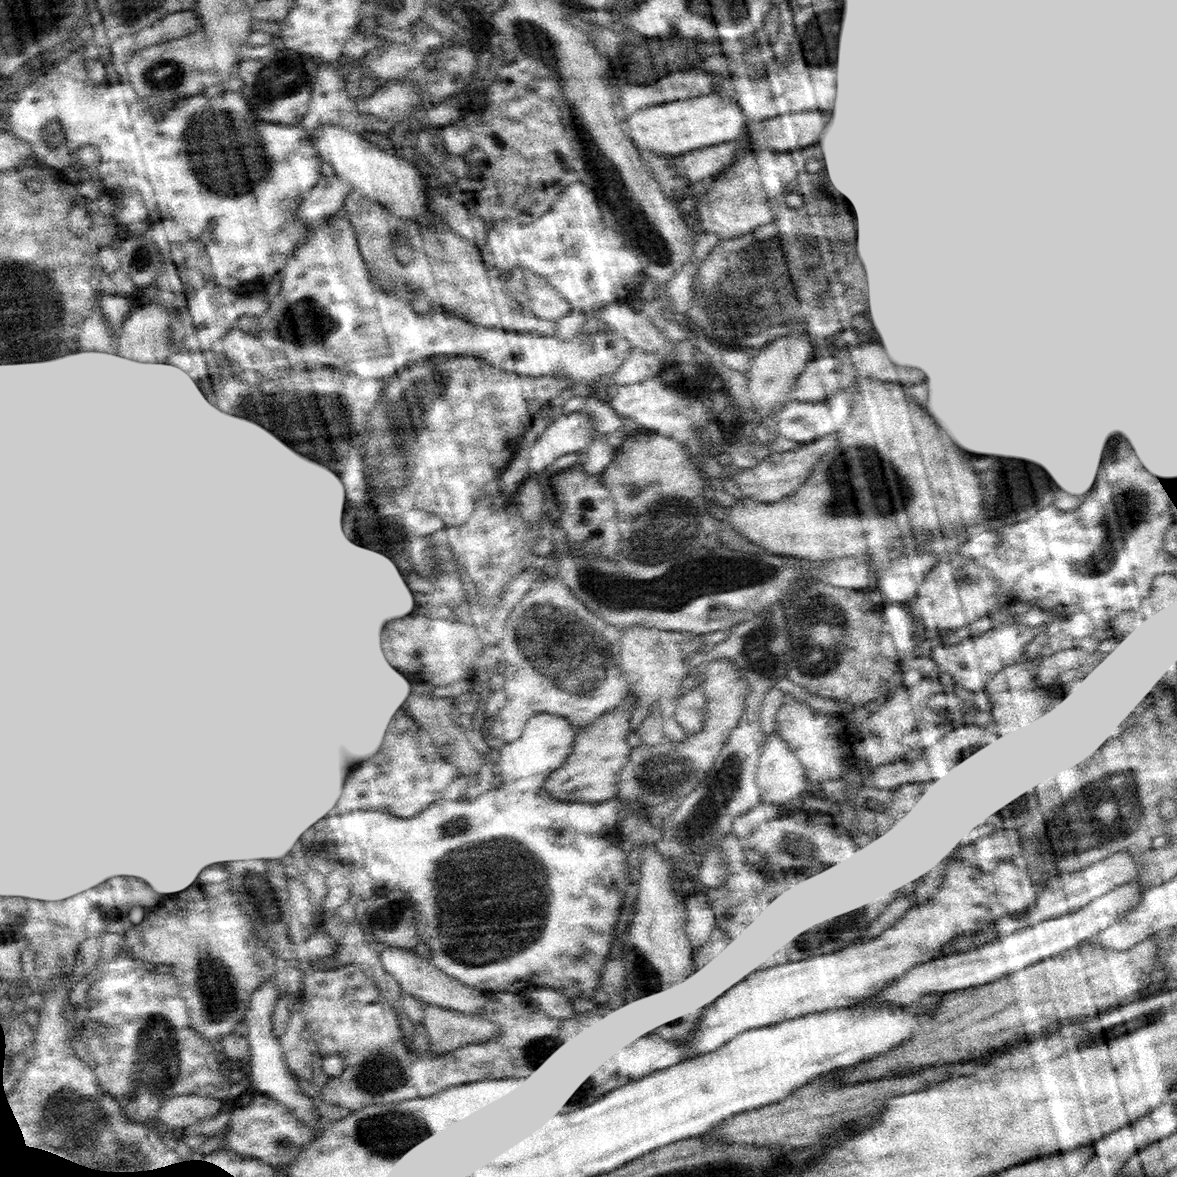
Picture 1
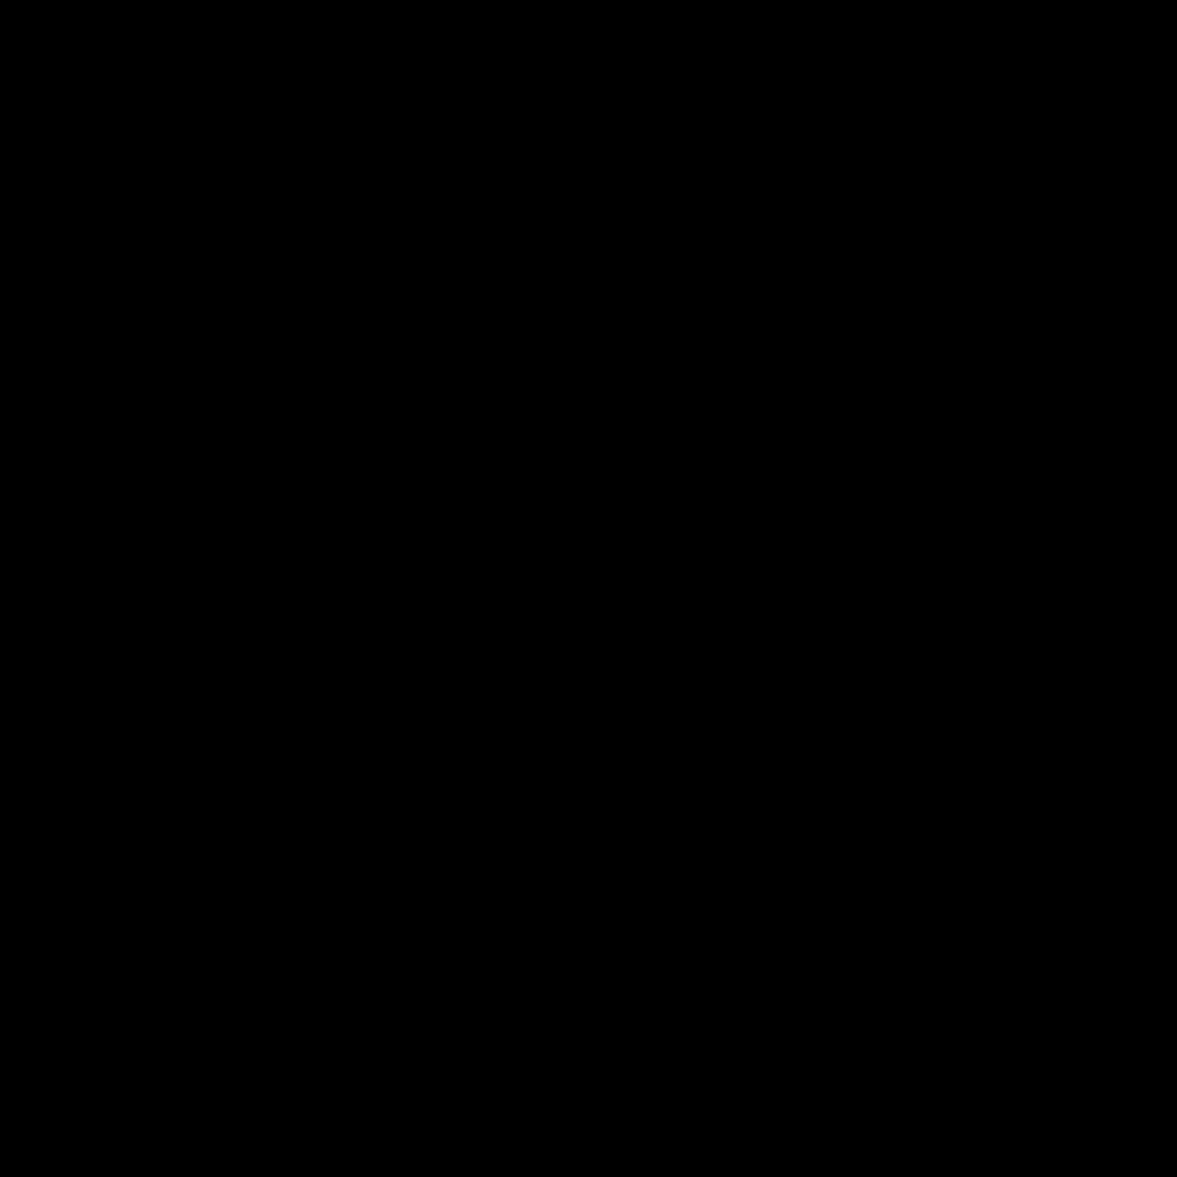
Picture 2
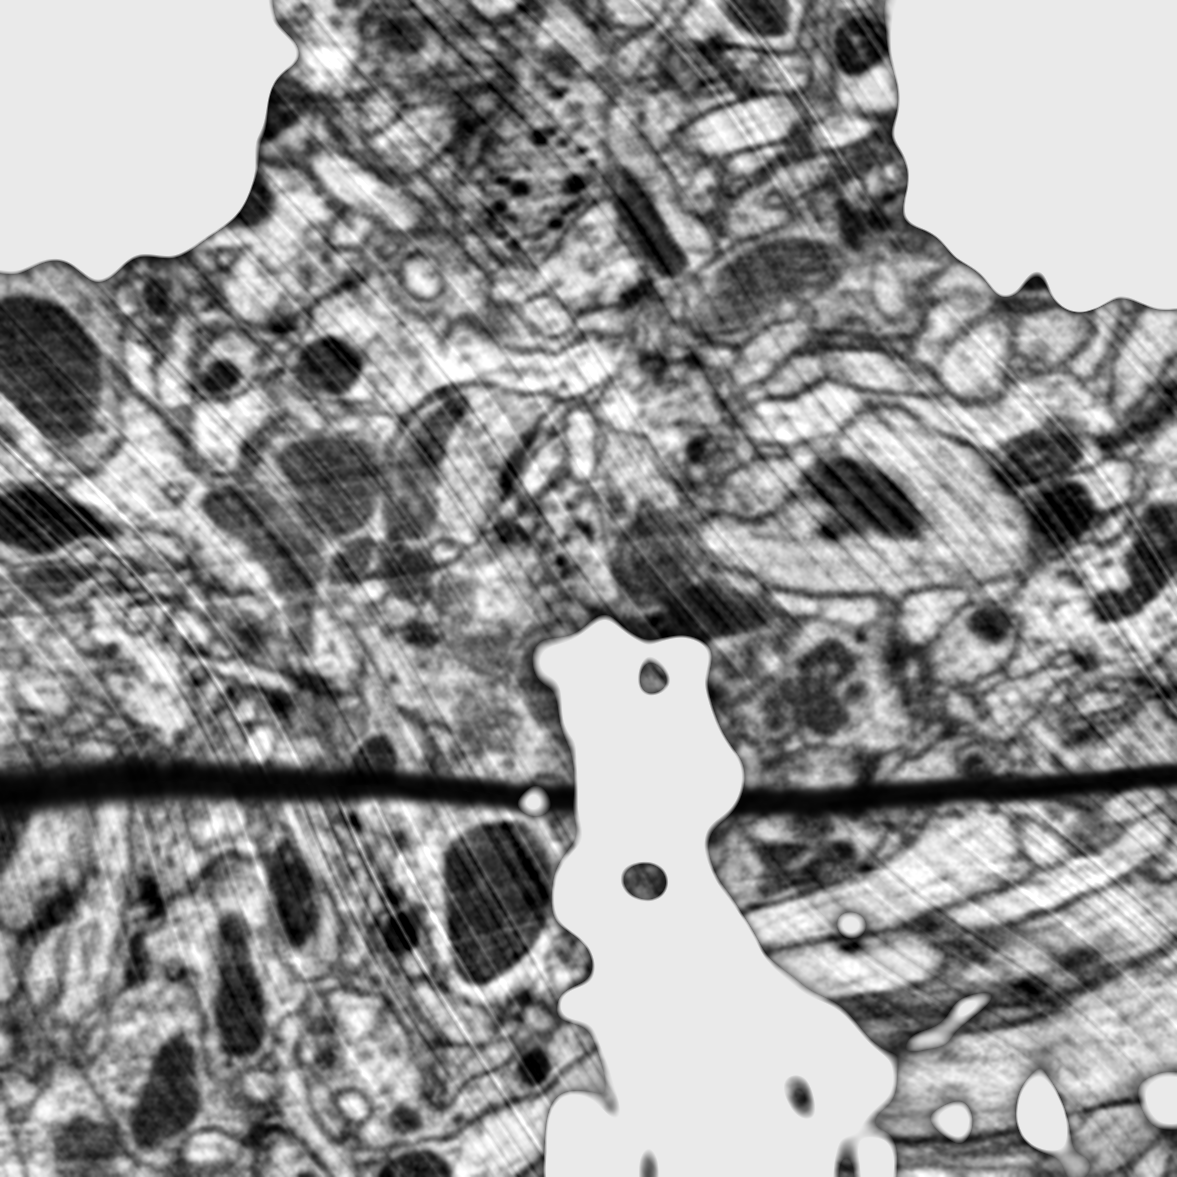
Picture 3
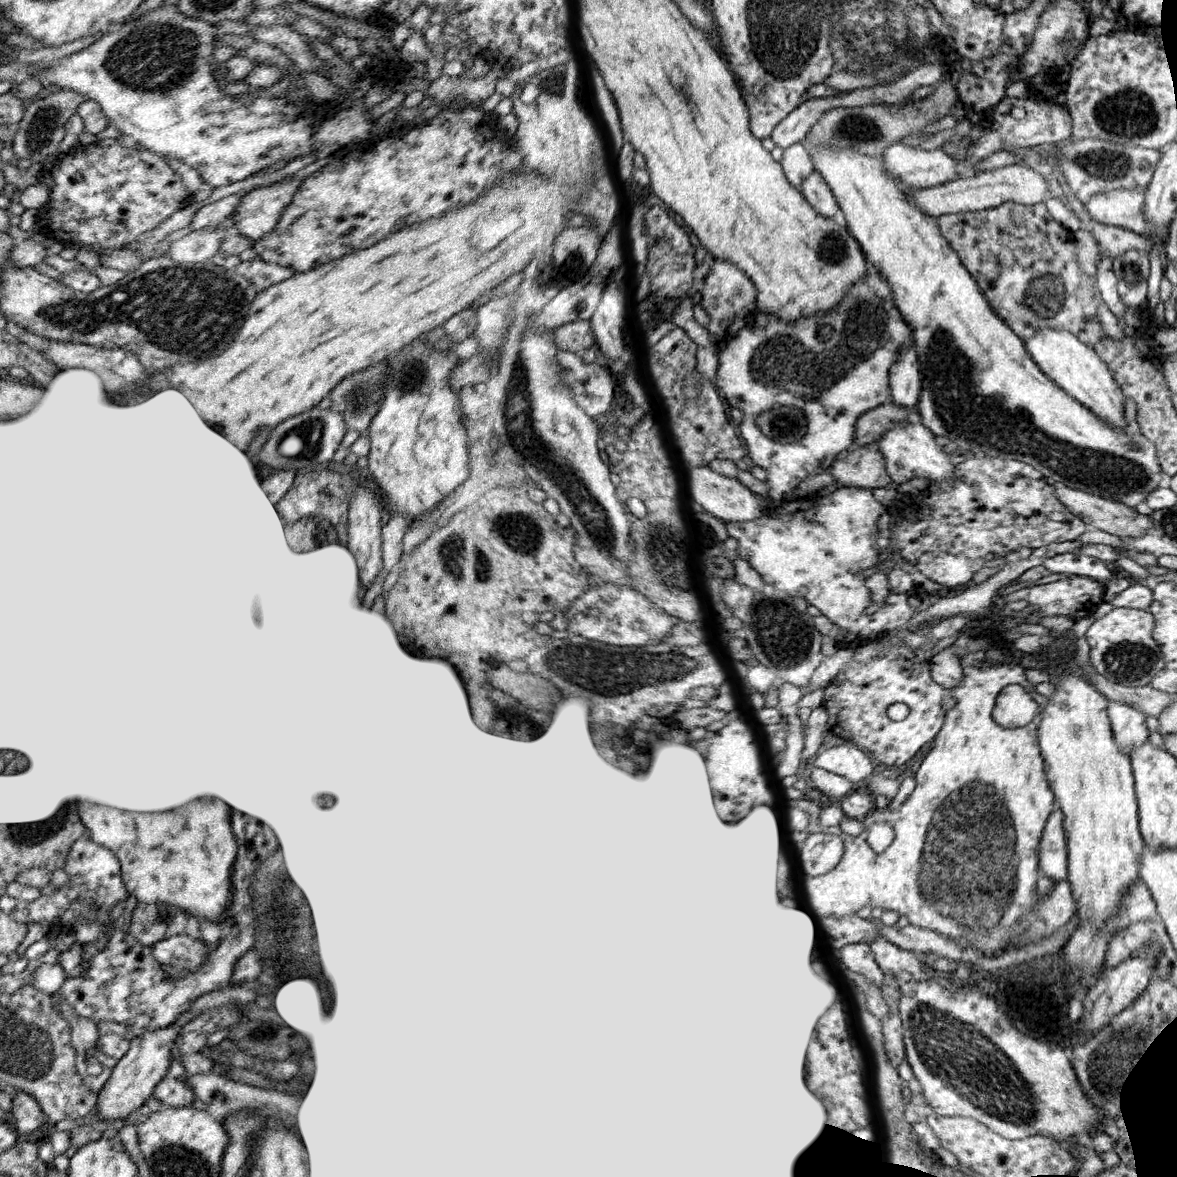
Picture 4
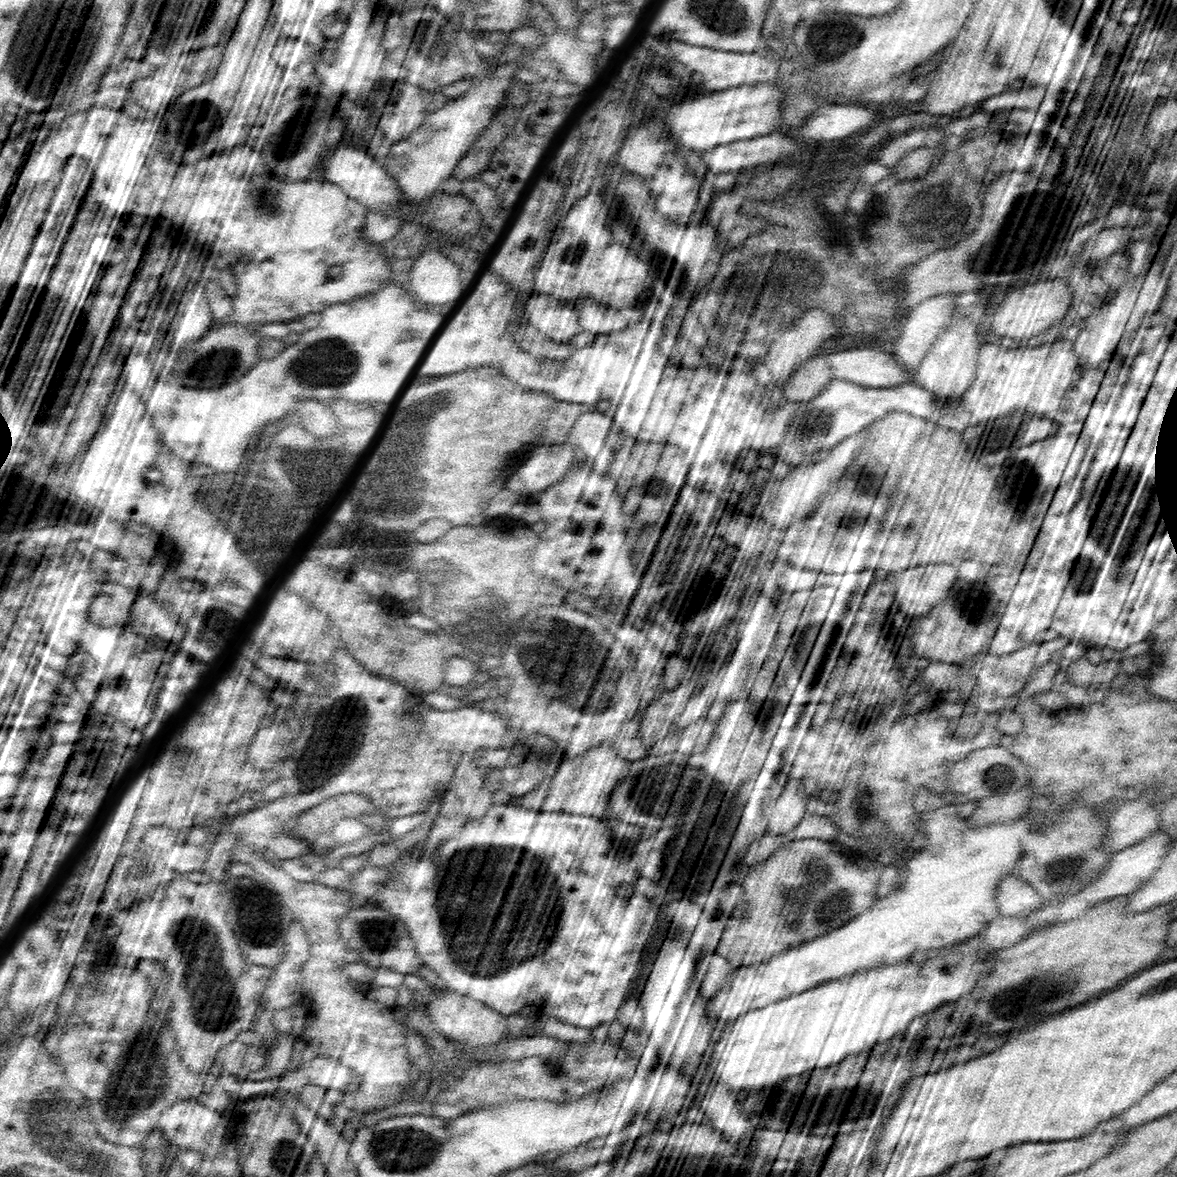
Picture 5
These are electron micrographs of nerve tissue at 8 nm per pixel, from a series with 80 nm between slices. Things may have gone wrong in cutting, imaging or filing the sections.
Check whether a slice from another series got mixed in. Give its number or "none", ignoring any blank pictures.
4

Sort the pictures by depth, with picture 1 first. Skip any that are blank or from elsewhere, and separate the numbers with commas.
1, 3, 5

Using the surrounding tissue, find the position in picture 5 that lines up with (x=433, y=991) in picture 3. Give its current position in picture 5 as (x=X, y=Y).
(x=421, y=980)

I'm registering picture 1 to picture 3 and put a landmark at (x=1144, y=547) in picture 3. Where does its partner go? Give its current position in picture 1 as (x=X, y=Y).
(x=1103, y=509)

